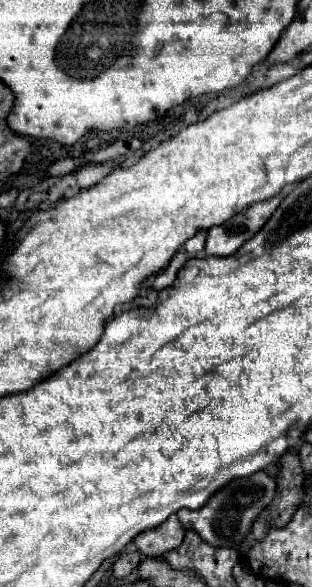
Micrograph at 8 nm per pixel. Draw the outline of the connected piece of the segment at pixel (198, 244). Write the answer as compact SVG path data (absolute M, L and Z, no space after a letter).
M205 230L197 232L197 234L195 234L191 240L187 240L185 246L183 246L183 250L185 250L189 256L199 254L203 248L205 248Z

